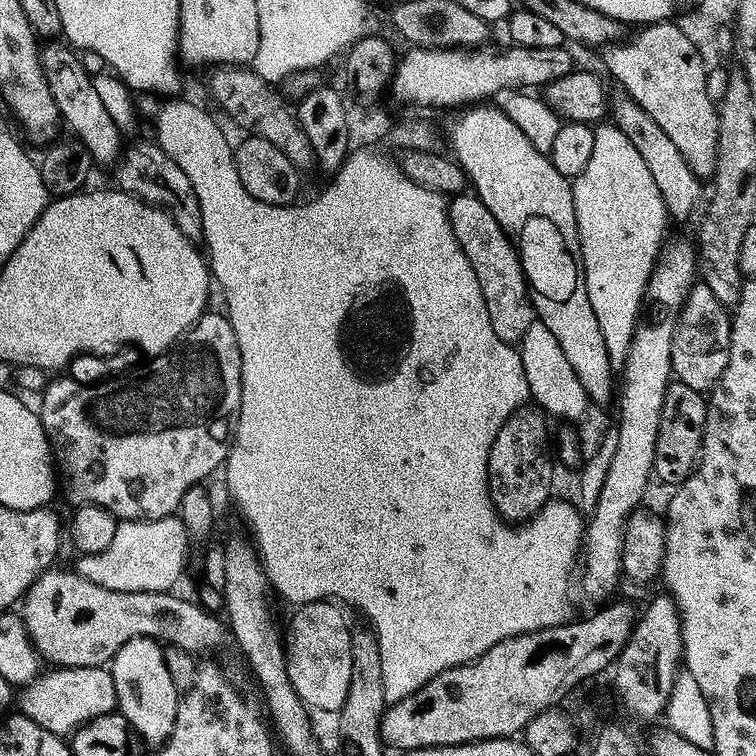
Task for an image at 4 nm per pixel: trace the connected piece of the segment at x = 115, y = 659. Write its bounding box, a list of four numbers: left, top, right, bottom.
[110,636,178,745]

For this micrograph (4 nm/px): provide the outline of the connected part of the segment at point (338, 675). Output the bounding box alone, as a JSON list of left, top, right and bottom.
[284,600,353,713]

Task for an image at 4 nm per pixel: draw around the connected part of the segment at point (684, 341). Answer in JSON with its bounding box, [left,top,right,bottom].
[670,282,731,393]

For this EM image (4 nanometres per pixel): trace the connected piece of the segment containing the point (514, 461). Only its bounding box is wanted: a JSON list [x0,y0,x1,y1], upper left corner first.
[488,407,554,521]

